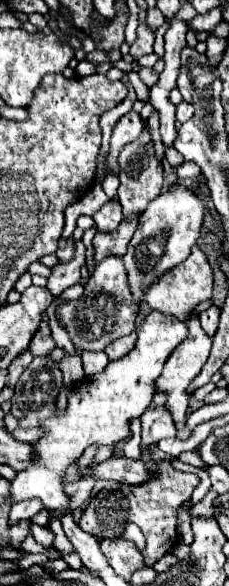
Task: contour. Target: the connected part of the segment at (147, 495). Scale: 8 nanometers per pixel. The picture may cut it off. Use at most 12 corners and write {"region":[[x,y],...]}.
{"region":[[162,460],[138,486],[104,484],[80,518],[98,540],[128,522],[144,562],[178,544],[178,508],[200,478]]}

